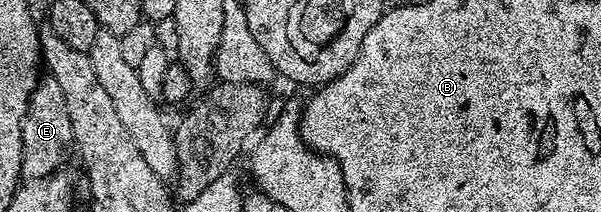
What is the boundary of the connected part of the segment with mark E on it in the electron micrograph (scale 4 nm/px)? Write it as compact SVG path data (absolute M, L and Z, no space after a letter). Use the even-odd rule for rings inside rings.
M49 77L39 78L22 122L22 179L33 181L59 174L66 154L69 151L71 154L73 147L72 120L68 117L68 105L64 102L60 84Z

